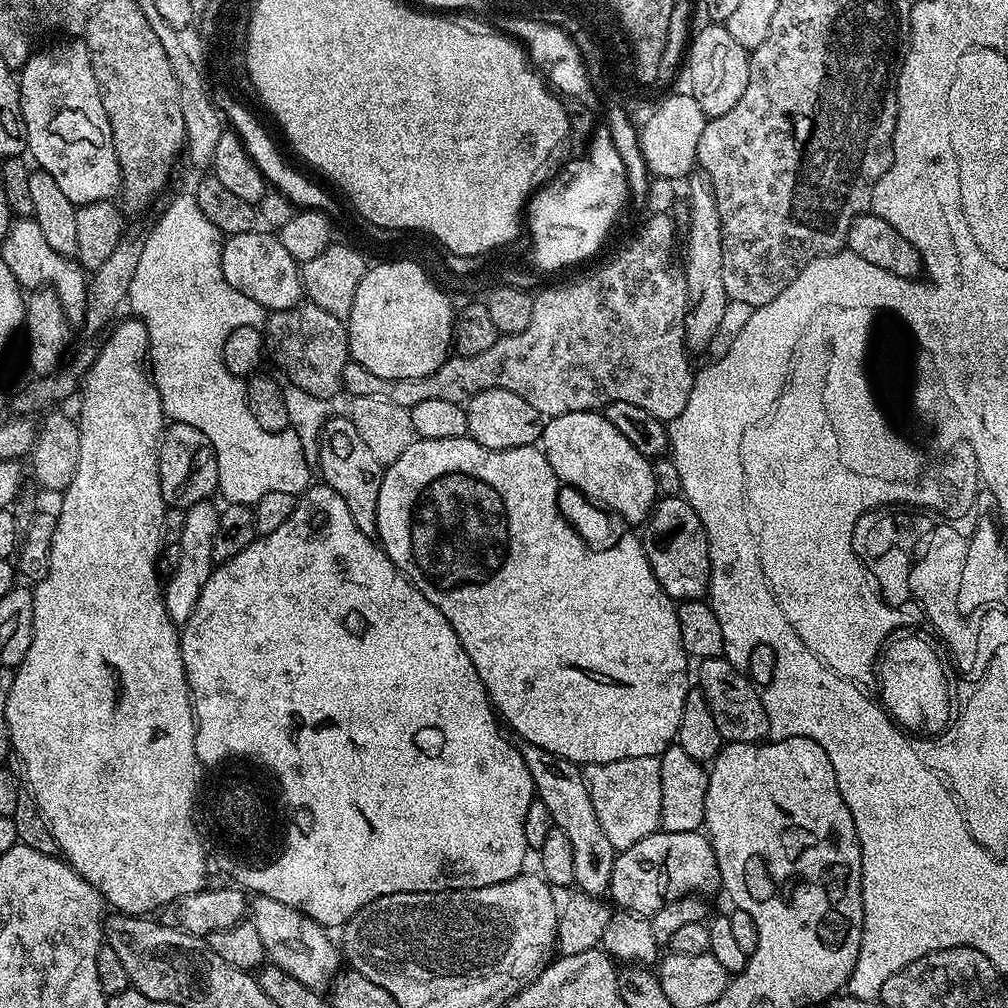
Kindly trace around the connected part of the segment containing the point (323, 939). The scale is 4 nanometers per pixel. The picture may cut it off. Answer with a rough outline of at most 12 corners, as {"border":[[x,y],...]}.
{"border":[[253,895],[267,959],[324,990],[342,952],[305,912]]}

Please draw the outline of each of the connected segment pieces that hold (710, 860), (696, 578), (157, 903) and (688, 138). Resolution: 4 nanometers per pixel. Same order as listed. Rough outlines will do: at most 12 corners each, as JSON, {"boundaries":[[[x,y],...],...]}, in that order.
{"boundaries":[[[657,830],[610,874],[617,909],[651,917],[721,887],[703,831]],[[683,495],[657,499],[644,556],[673,602],[708,596],[706,530]],[[146,326],[78,392],[6,722],[117,913],[205,887]],[[671,94],[639,129],[653,177],[673,182],[696,164],[706,117]]]}

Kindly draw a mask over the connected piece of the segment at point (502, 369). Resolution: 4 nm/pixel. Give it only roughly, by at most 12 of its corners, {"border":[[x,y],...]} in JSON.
{"border":[[676,224],[535,293],[530,326],[434,374],[344,368],[410,410],[505,388],[544,418],[690,398]]}

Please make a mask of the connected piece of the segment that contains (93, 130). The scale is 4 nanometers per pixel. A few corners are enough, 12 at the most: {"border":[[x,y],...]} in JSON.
{"border":[[83,39],[18,72],[27,155],[79,206],[122,188]]}

